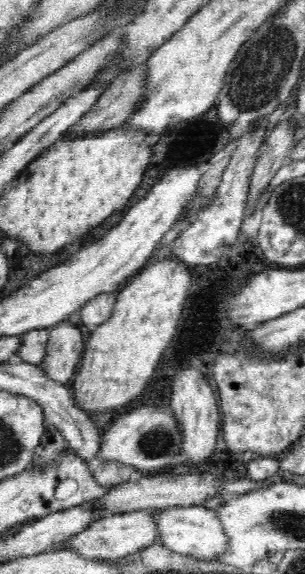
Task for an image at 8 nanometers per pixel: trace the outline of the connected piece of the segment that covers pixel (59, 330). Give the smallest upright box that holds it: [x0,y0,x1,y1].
[40,318,84,388]

